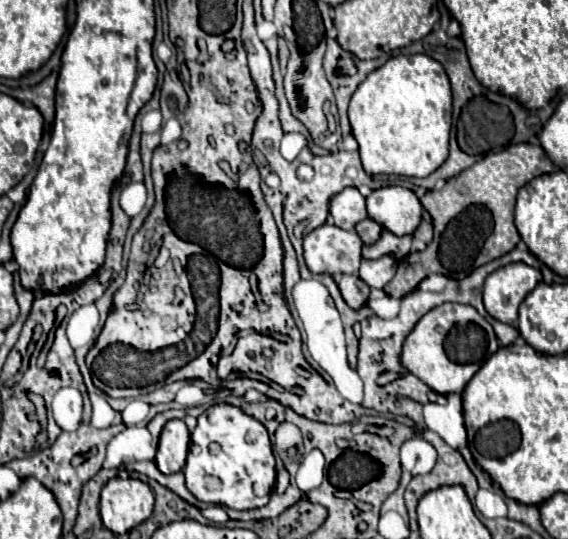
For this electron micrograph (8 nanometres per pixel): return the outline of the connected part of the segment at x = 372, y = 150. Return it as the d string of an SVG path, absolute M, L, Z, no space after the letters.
M425 54L387 60L355 90L349 102L349 122L369 176L429 176L445 162L449 150L451 86L443 66Z

